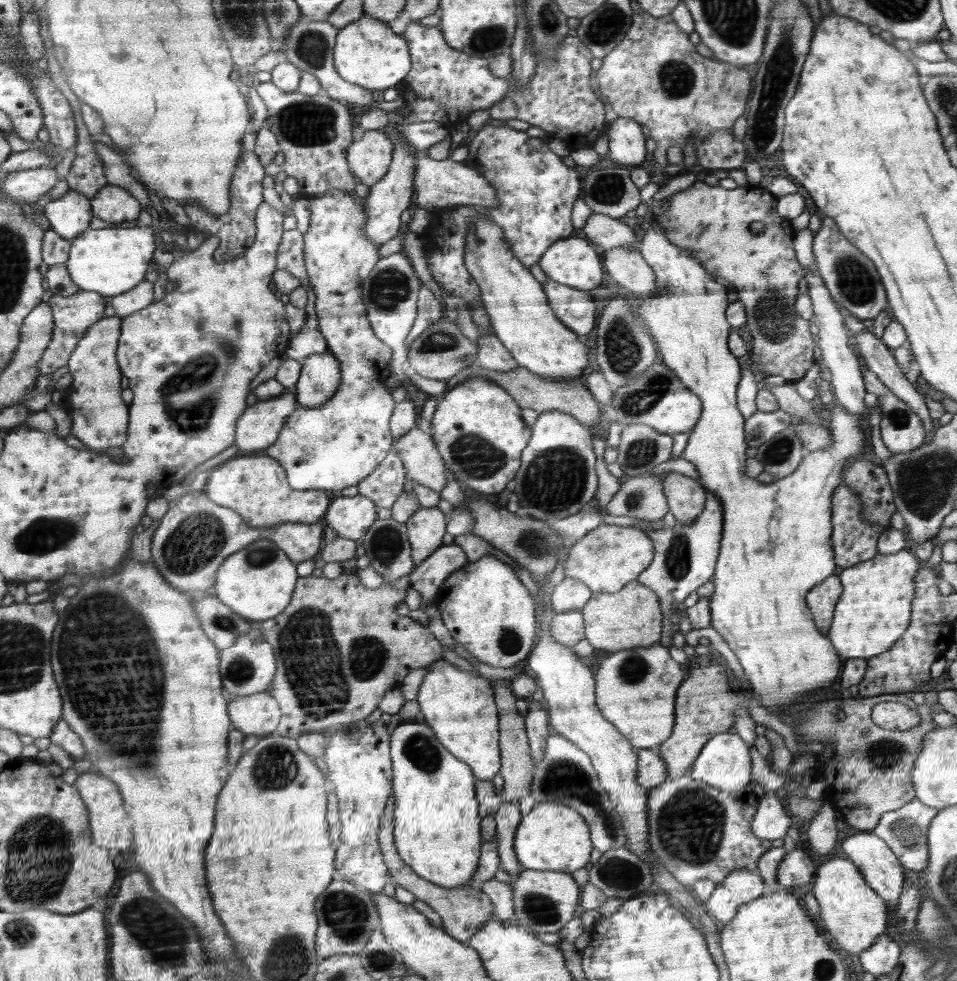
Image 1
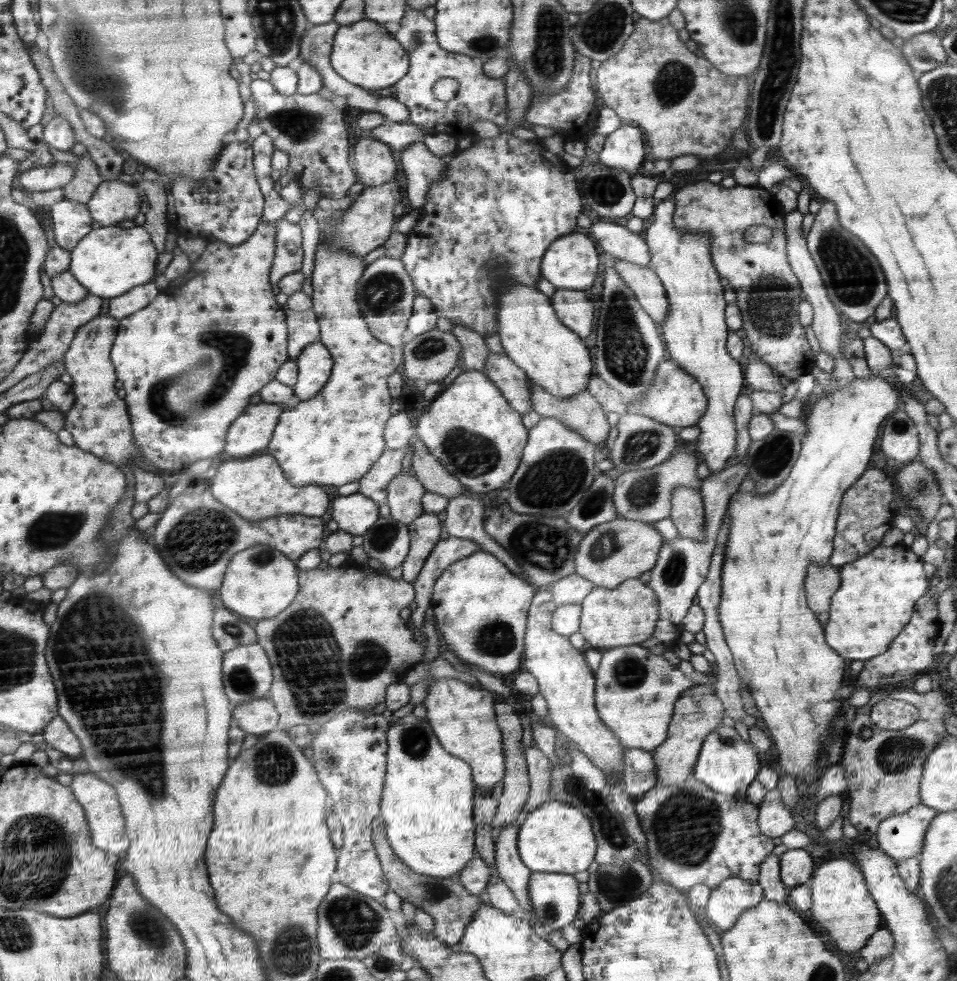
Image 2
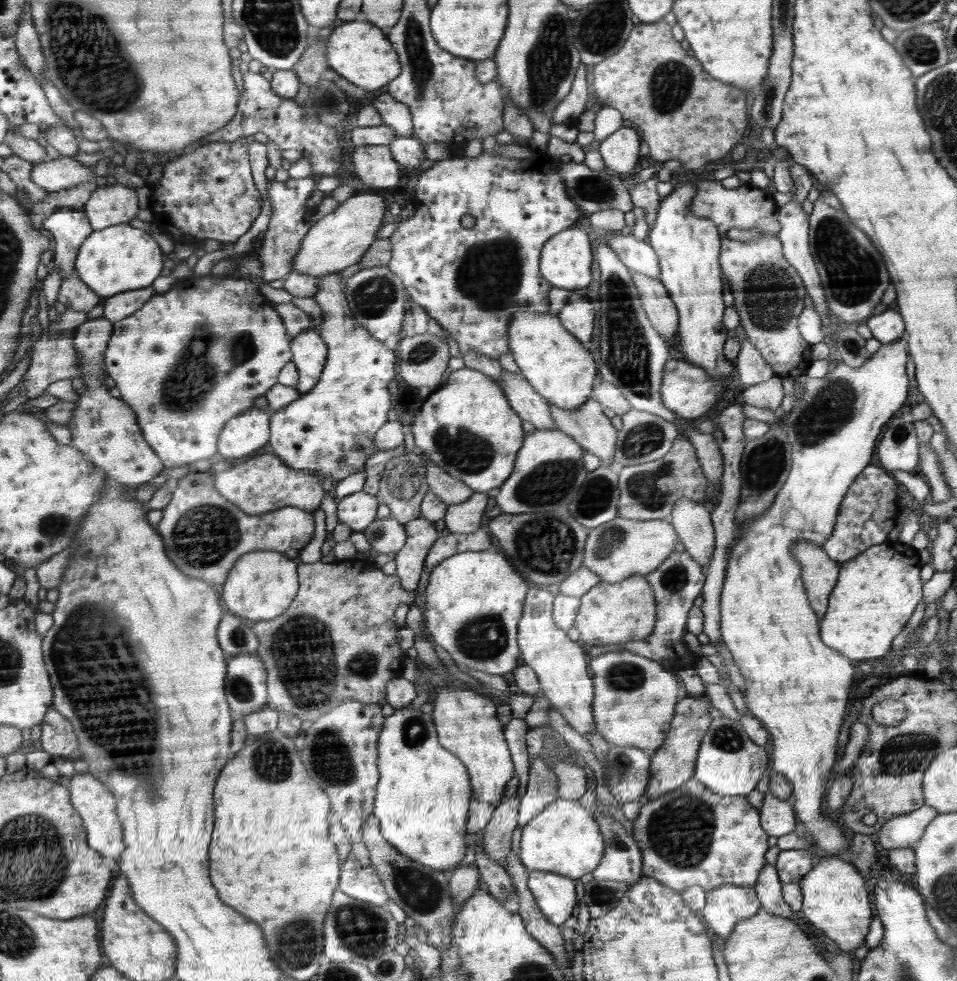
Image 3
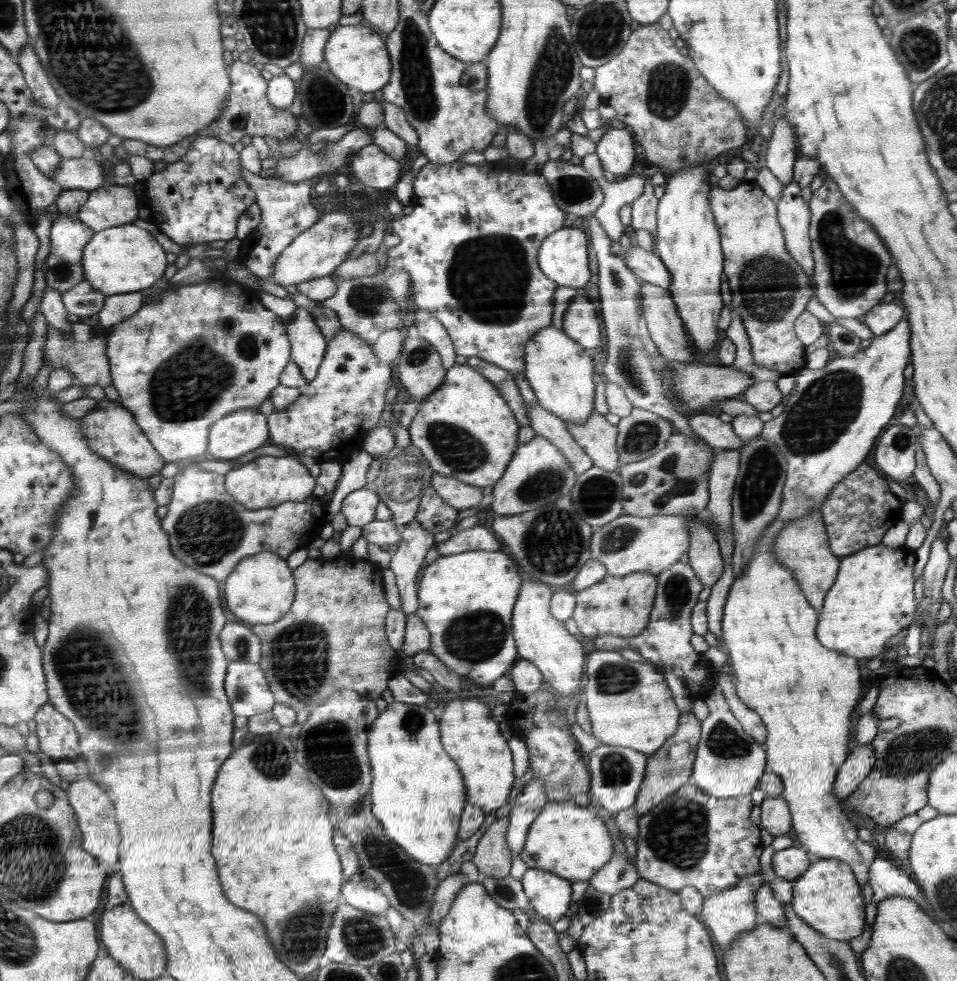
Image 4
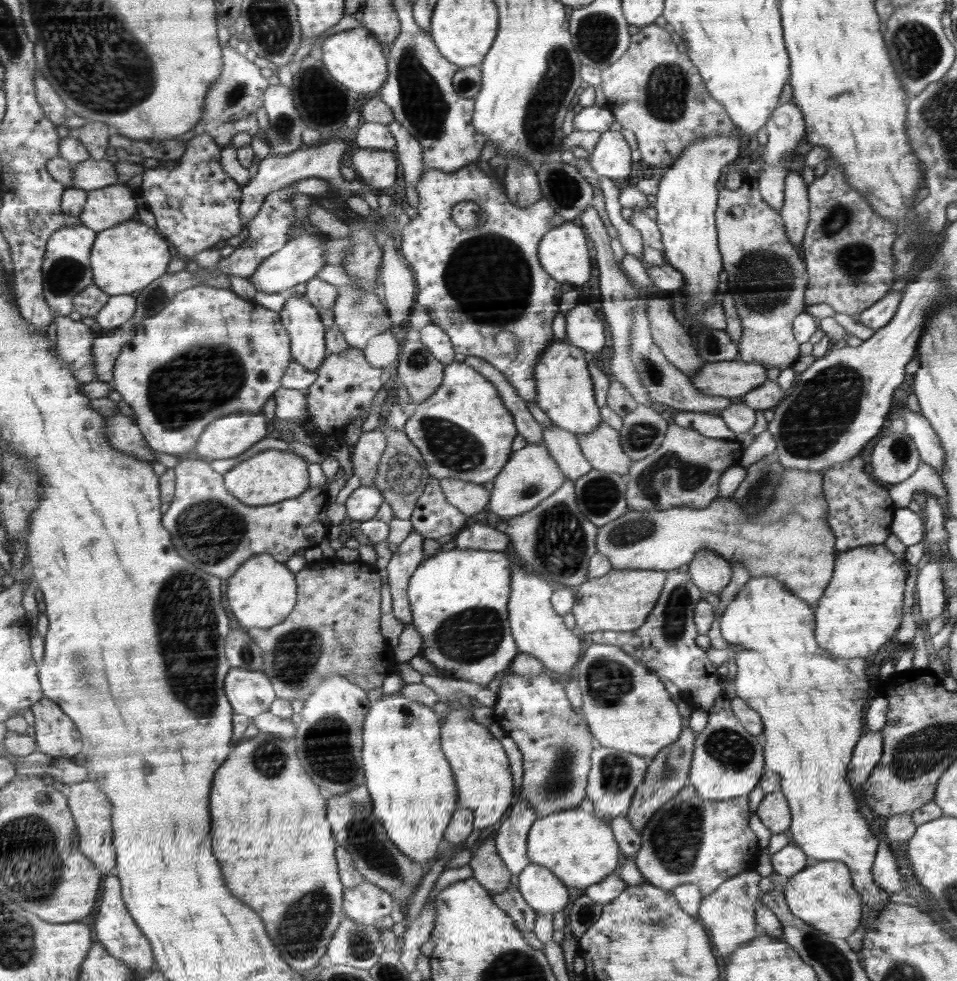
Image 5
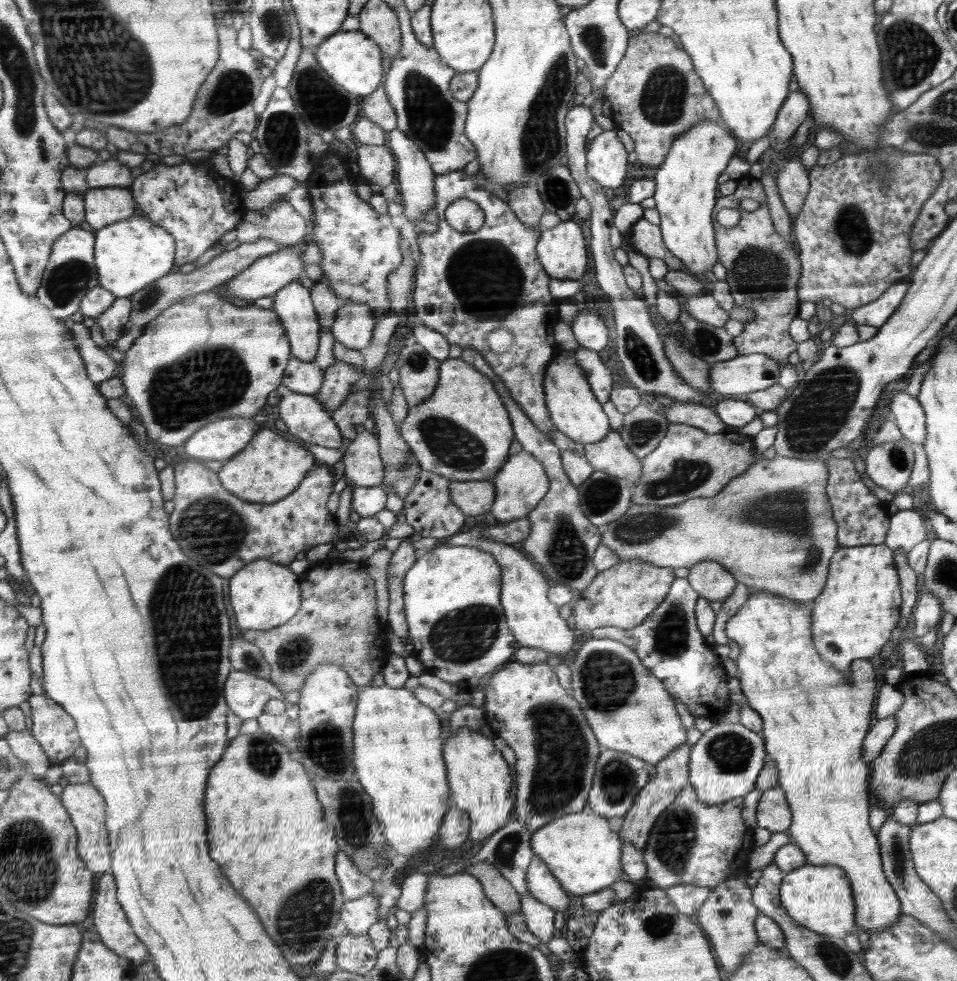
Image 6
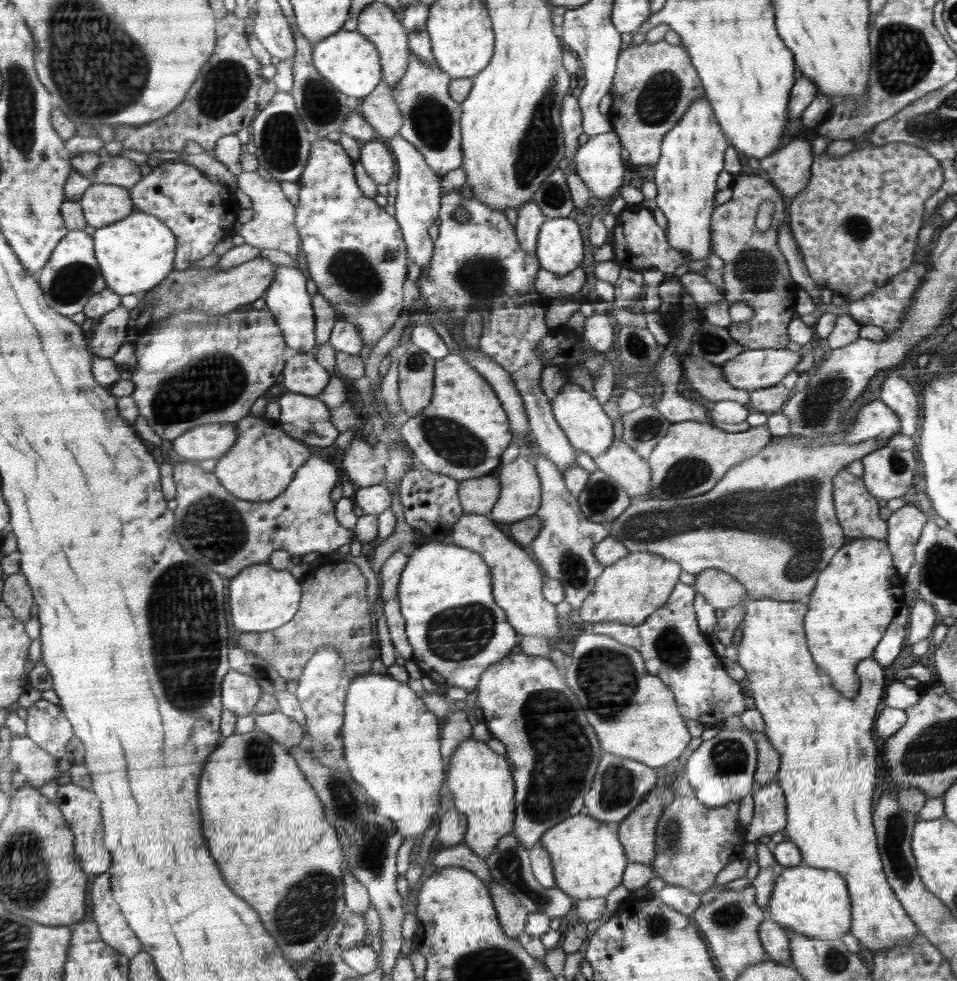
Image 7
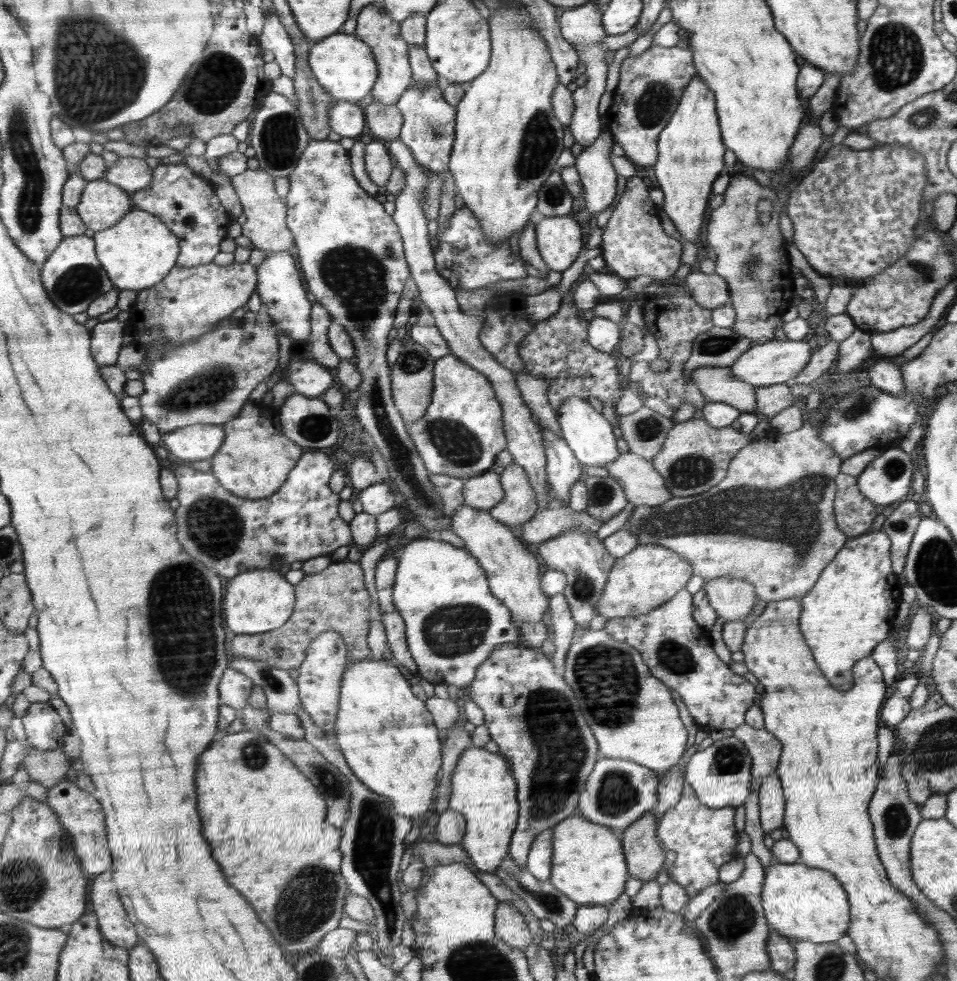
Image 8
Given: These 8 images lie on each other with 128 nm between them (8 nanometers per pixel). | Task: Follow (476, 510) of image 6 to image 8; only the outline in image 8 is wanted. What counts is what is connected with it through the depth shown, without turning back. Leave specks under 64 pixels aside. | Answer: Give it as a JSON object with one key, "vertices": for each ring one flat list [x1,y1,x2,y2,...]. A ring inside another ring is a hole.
{"vertices":[[498,471,481,473,464,480,462,491,463,504,472,505,474,508,489,511,496,504,502,502,506,496,502,485,501,475]]}

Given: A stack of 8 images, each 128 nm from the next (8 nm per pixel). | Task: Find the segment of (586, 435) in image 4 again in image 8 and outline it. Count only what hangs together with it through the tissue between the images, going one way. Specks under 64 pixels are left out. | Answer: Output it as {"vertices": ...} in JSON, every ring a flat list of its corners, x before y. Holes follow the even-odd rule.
{"vertices":[[632,451,621,453,615,462,606,466,606,470,610,477,623,485,628,500,635,506,658,506,674,497,665,489,665,480,651,461]]}

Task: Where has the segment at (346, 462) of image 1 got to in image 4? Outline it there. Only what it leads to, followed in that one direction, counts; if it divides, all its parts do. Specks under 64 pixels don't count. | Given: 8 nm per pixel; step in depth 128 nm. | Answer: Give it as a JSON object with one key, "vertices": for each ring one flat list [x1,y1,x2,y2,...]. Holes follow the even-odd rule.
{"vertices":[[340,329,328,343,318,374,314,380,304,386,299,400,284,411,274,410,271,415,268,415,272,437,270,443,274,446,282,446,287,451,310,456,321,463,339,462,342,465,353,451,363,450,363,439,378,424,378,420,381,420,380,416,386,402,386,390,390,384,390,374,392,372,388,364,376,358,371,344,348,329]]}

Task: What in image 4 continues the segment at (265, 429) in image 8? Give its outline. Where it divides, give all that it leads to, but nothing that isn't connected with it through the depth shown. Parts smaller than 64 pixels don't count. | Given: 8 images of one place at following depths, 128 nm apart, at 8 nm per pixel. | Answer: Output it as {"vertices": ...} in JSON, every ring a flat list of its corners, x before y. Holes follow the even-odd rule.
{"vertices":[[288,455,283,457,260,456,242,468,232,469,227,476,228,492,232,492,249,509,256,510,275,507,292,500,302,502,316,497,316,484,318,484,318,480,316,480,316,476,312,476,312,468,308,468,308,464,301,463,299,458]]}

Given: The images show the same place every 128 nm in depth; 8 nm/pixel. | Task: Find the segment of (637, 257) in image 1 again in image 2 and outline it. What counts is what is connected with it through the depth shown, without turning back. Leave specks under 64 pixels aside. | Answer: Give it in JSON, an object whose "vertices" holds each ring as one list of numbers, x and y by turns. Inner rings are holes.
{"vertices":[[614,259,613,268,632,289,641,307,655,322,657,324,666,322,670,314,670,301,666,300,666,288,655,269,620,259]]}

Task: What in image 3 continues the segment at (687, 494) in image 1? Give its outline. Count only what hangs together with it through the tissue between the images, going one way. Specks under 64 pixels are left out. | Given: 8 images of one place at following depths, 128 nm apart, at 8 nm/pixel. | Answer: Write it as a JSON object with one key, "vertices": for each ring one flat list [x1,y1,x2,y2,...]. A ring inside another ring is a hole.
{"vertices":[[682,498,676,502,668,520,674,525,685,550,708,572,715,547,715,530,710,509,703,503]]}

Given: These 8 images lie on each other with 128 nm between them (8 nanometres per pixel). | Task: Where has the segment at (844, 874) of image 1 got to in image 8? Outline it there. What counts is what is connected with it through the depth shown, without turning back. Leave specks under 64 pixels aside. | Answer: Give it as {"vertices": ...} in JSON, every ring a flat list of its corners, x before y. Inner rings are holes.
{"vertices":[[774,860,771,863,763,882,762,904,774,932,779,932,793,943,834,943,846,934,850,924,848,897,839,879,831,872,810,868,802,861,784,864]]}

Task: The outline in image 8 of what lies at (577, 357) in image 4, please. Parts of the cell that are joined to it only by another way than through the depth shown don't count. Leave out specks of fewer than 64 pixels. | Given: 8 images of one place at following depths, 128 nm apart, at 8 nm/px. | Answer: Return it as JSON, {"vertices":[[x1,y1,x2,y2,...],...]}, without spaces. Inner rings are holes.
{"vertices":[[571,396,557,412,557,420,563,439,570,445,579,463,584,466,608,466,619,458,621,452,616,448,616,436,612,424,594,409,590,403,579,396]]}

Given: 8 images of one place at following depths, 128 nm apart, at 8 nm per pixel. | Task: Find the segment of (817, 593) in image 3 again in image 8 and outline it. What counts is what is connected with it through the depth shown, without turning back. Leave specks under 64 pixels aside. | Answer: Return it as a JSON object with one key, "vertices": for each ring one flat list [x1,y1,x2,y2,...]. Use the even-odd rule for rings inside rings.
{"vertices":[[808,421,802,427,794,432,778,433,769,431,762,439,745,446,739,453,732,458,727,468,726,476,716,485,705,493,696,496,685,496,684,498,672,497,664,501,661,505,650,506,641,504,634,507,632,514,623,524,623,528,628,532,635,533,638,536,639,546,646,544,660,544,664,548,670,548,678,552,680,556,688,558,695,568,695,576,705,580,716,578,734,578,751,582,757,590,760,601,772,603,780,600,792,599,793,597,804,597,818,583,820,576,824,572,824,566,829,564,842,550,848,537,838,528,835,521,834,504,835,496,838,492,836,479,840,472,840,465,843,459,839,457,831,445,826,444,818,435,818,432]]}

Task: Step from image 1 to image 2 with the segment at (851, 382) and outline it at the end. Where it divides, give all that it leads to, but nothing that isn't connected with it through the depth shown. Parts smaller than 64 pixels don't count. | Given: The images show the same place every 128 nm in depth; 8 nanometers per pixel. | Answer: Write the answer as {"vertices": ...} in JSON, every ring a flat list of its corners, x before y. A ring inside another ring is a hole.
{"vertices":[[798,209,792,210,788,213,787,217,787,256,790,258,791,268,794,270,795,275,799,279,799,283,802,285,804,296,806,300,812,305,813,308,813,319,811,322,810,330,815,334,816,340,820,343,820,348,826,354,830,354,834,361,832,377,836,379,838,386,847,386,853,378,855,373,852,370,848,360,842,356,840,344,840,336,842,336,842,326,840,326,840,314,839,310,834,308,832,302,827,295,826,287,824,286,822,277,818,272,816,263,811,257,810,251,807,249,807,240,802,234,803,215]]}

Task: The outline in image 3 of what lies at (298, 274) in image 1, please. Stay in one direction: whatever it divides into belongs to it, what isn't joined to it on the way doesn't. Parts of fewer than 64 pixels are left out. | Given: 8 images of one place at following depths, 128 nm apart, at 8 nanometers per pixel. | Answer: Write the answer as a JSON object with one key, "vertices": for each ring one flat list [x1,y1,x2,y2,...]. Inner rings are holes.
{"vertices":[[311,176,300,179,289,178,285,182,270,180,267,184,267,195,273,208,272,217,268,222,268,231,259,237,256,246,256,253,262,261,262,276,266,283,285,279,291,273,301,240,313,226,312,211,306,209,306,200,317,187,318,184]]}

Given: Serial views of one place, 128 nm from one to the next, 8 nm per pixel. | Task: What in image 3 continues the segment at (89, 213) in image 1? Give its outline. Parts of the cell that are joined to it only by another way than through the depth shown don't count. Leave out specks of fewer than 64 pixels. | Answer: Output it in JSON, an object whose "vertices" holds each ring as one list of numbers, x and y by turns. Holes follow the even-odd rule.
{"vertices":[[70,207,59,208,43,227,54,234,56,251,54,266,61,270,63,280,76,273,77,260,82,246,94,234,88,214]]}

